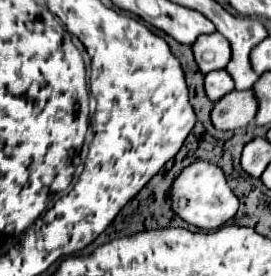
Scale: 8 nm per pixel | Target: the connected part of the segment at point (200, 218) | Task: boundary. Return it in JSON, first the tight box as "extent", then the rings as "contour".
{"extent":[167,161,239,231],"contour":[[[195,161],[195,163],[187,165],[181,171],[181,175],[175,179],[175,183],[171,185],[167,199],[171,201],[171,209],[175,215],[179,215],[185,223],[189,223],[201,231],[219,229],[229,219],[233,219],[233,215],[237,213],[237,207],[239,207],[239,199],[229,189],[225,173],[221,171],[221,167],[217,167],[209,161]]]}

